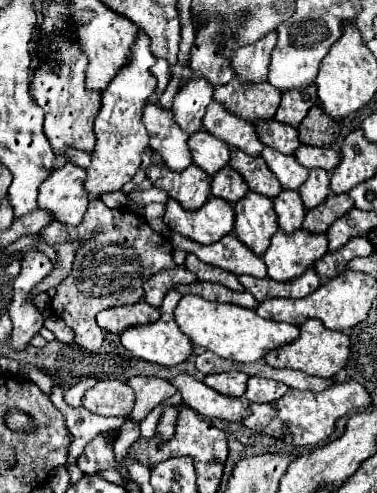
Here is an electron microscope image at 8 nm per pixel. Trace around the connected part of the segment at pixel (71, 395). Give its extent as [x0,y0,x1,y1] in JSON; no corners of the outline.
[64,378,98,408]

